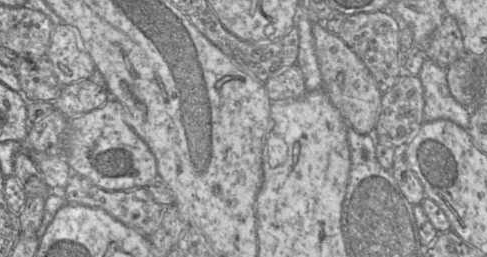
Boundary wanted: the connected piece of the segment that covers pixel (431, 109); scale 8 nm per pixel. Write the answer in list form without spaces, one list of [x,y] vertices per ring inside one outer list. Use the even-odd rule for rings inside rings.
[[[426,59],[418,76],[424,88],[424,122],[445,119],[467,129],[471,110],[452,96],[447,81],[447,68]]]

